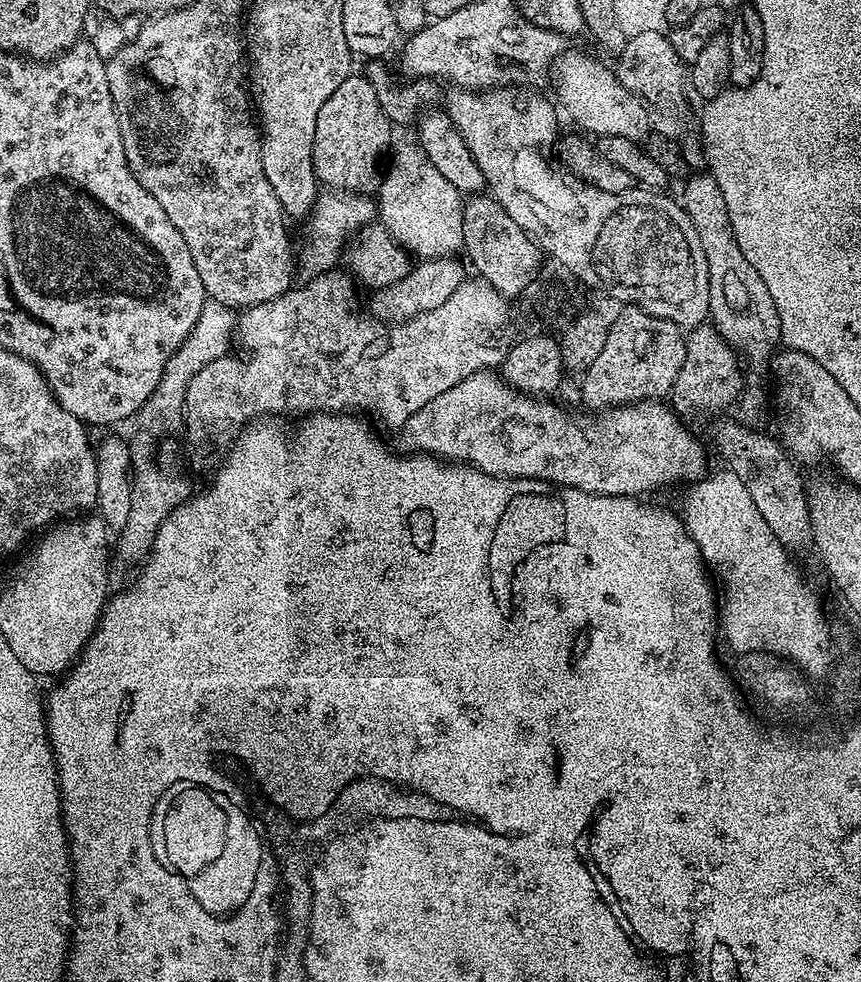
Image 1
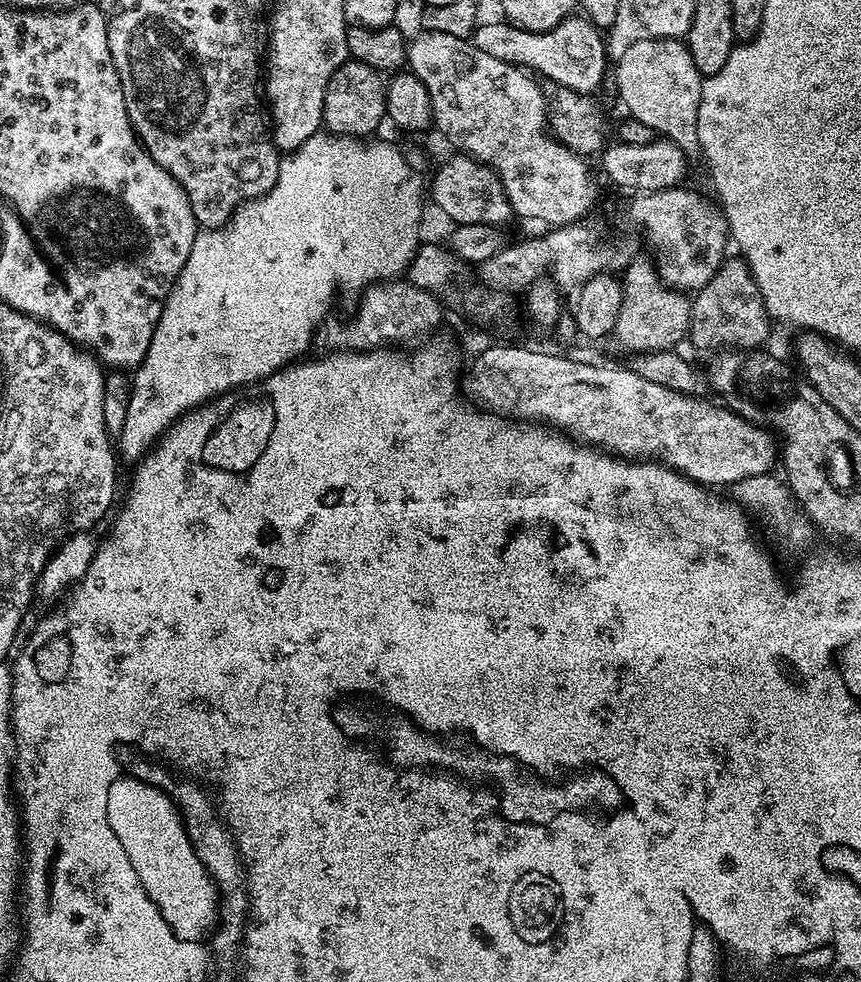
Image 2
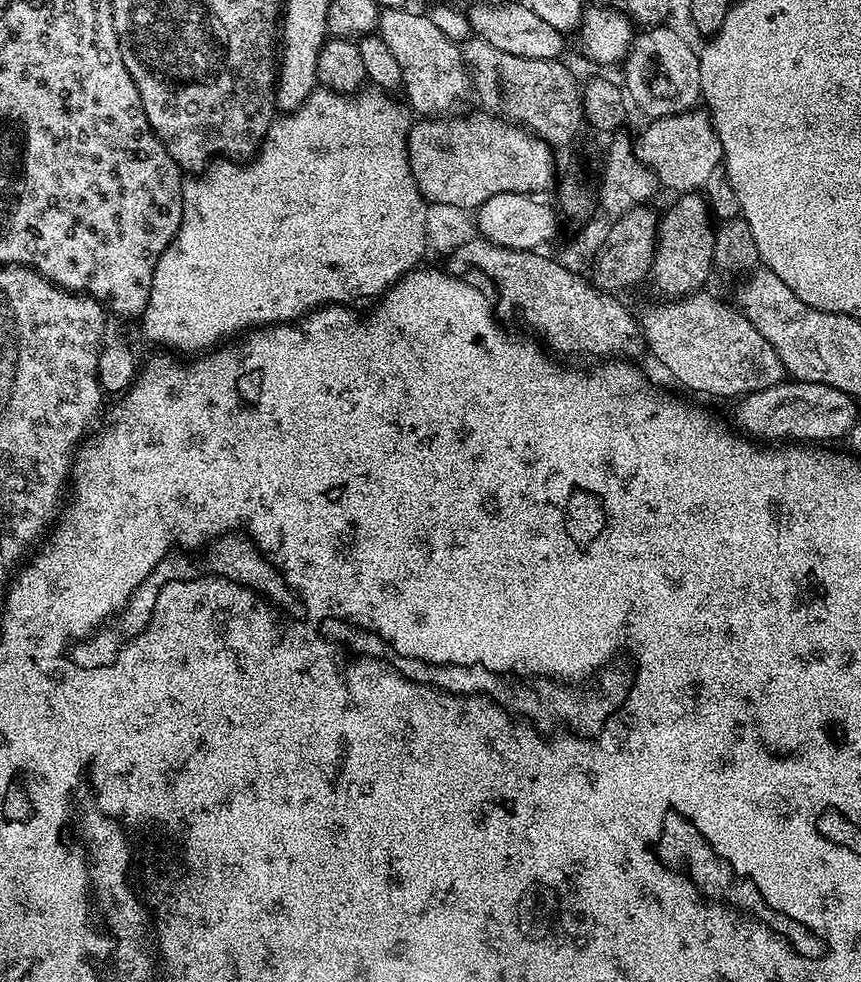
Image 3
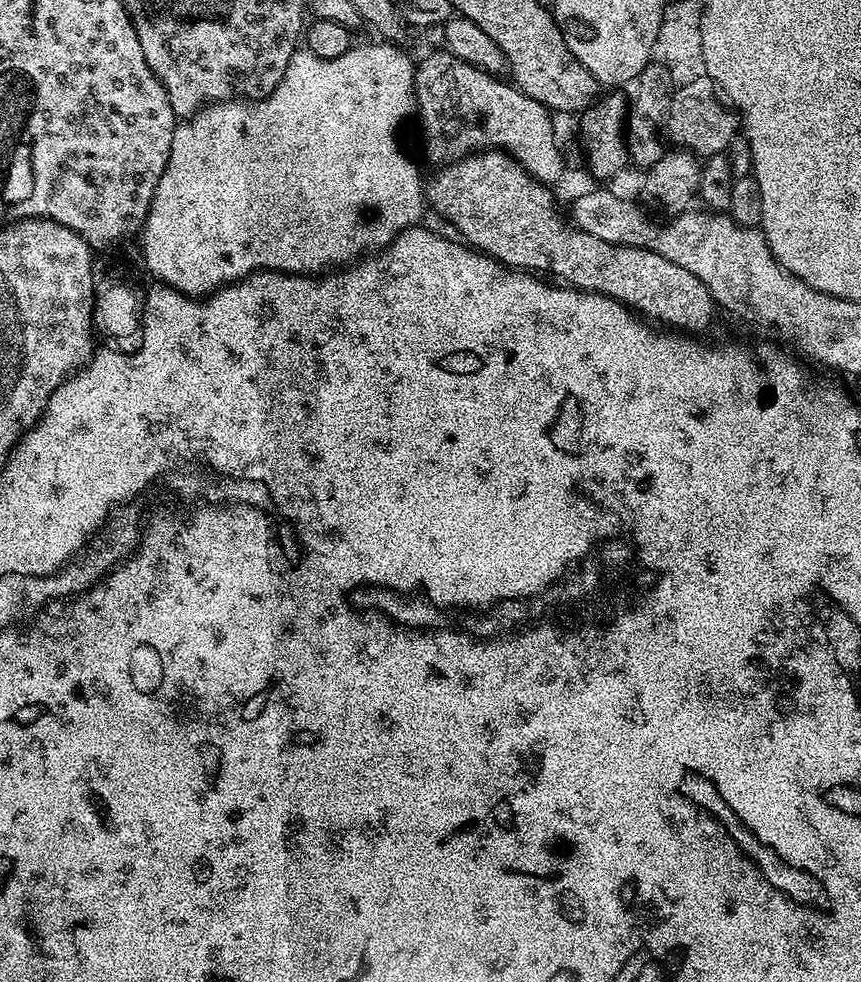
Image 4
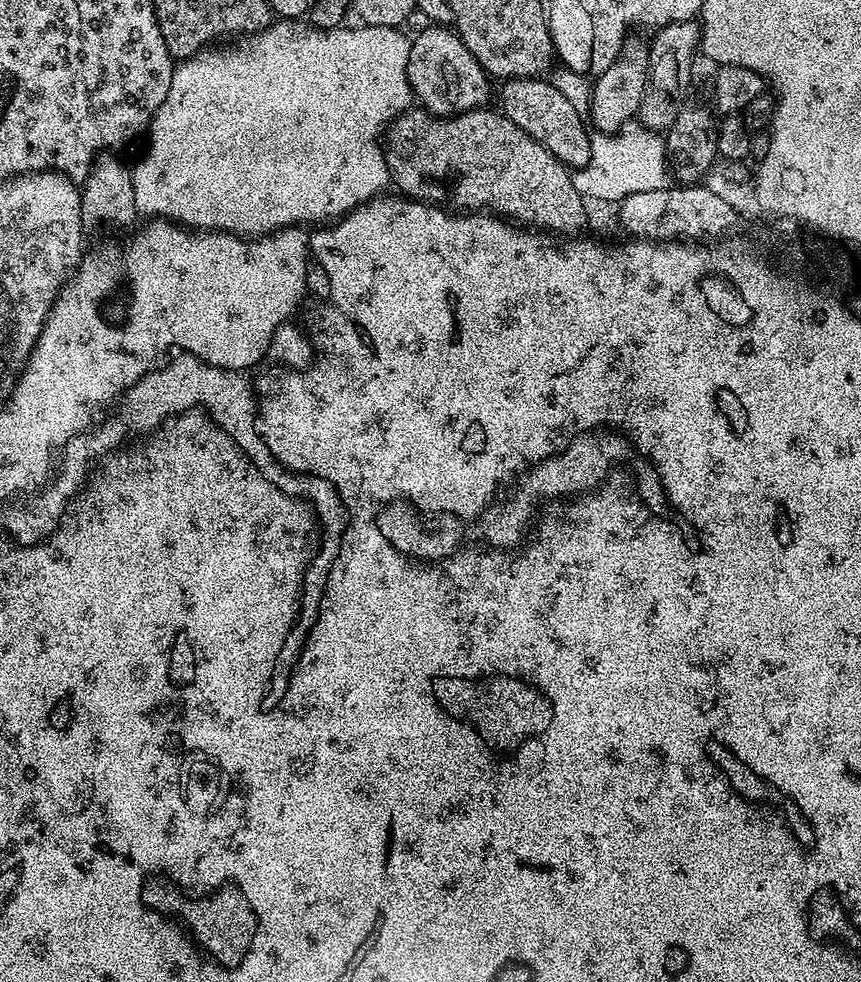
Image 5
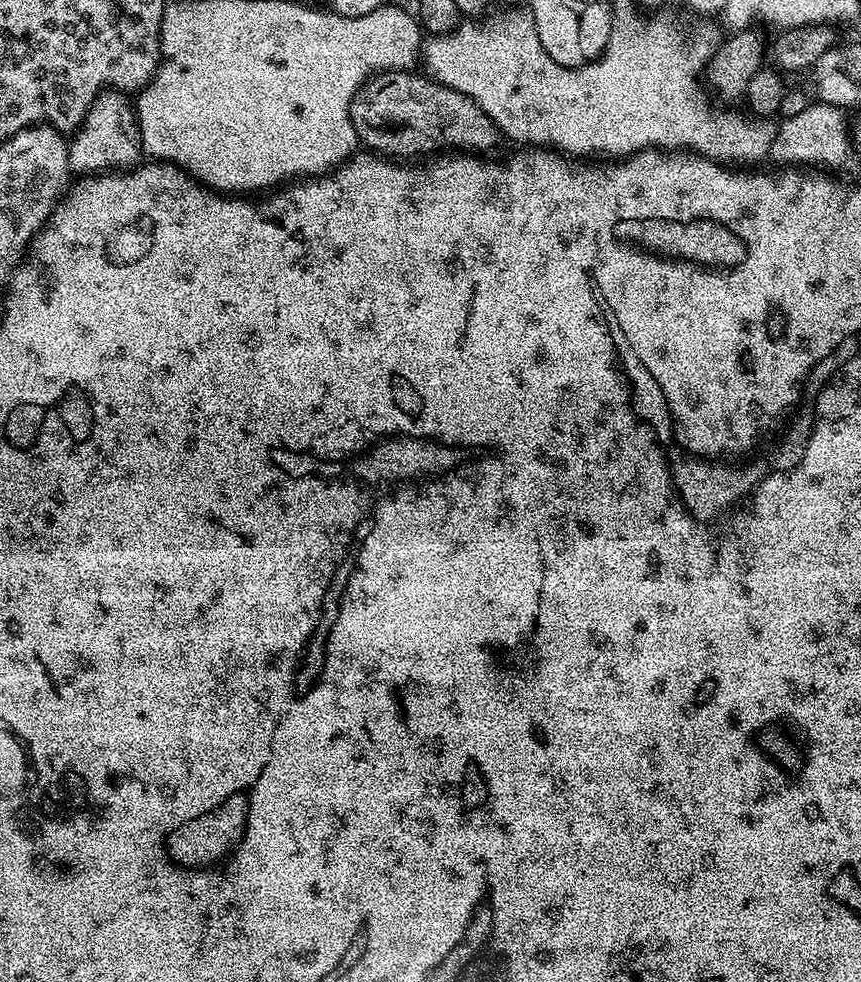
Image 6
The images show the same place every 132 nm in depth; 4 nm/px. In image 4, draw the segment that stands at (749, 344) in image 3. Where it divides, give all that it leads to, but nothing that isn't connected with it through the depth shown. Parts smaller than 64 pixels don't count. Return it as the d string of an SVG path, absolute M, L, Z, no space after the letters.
M499 150L474 152L471 156L462 156L451 161L426 180L426 204L444 220L449 220L463 239L475 251L492 256L502 264L517 270L531 270L536 274L553 272L565 285L588 292L600 292L603 296L614 298L618 303L626 305L633 312L660 326L672 330L683 330L688 334L704 334L712 324L712 308L714 301L710 290L690 270L682 270L682 266L670 262L670 258L662 258L649 248L631 248L625 244L602 242L593 234L581 232L567 219L556 216L556 200L552 197L553 189L541 184L523 168L513 156Z

